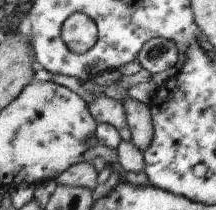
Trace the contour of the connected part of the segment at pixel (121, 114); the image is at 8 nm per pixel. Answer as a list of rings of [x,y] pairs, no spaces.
[[[97,89],[96,93],[98,93],[98,95],[97,98],[95,98],[95,102],[93,102],[91,106],[88,106],[93,116],[100,124],[105,122],[115,125],[119,129],[119,132],[122,132],[124,140],[131,142],[134,134],[129,124],[129,115],[123,101],[106,96]]]

